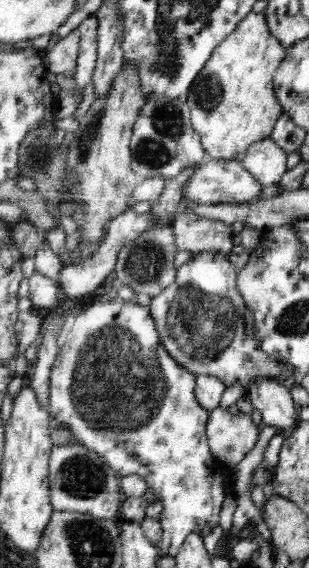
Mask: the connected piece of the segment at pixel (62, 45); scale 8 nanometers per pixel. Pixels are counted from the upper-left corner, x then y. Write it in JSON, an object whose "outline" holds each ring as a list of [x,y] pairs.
{"outline":[[[76,28],[70,31],[65,38],[59,40],[53,48],[42,52],[46,72],[61,75],[62,78],[72,77],[74,79],[80,39],[80,31]]]}

